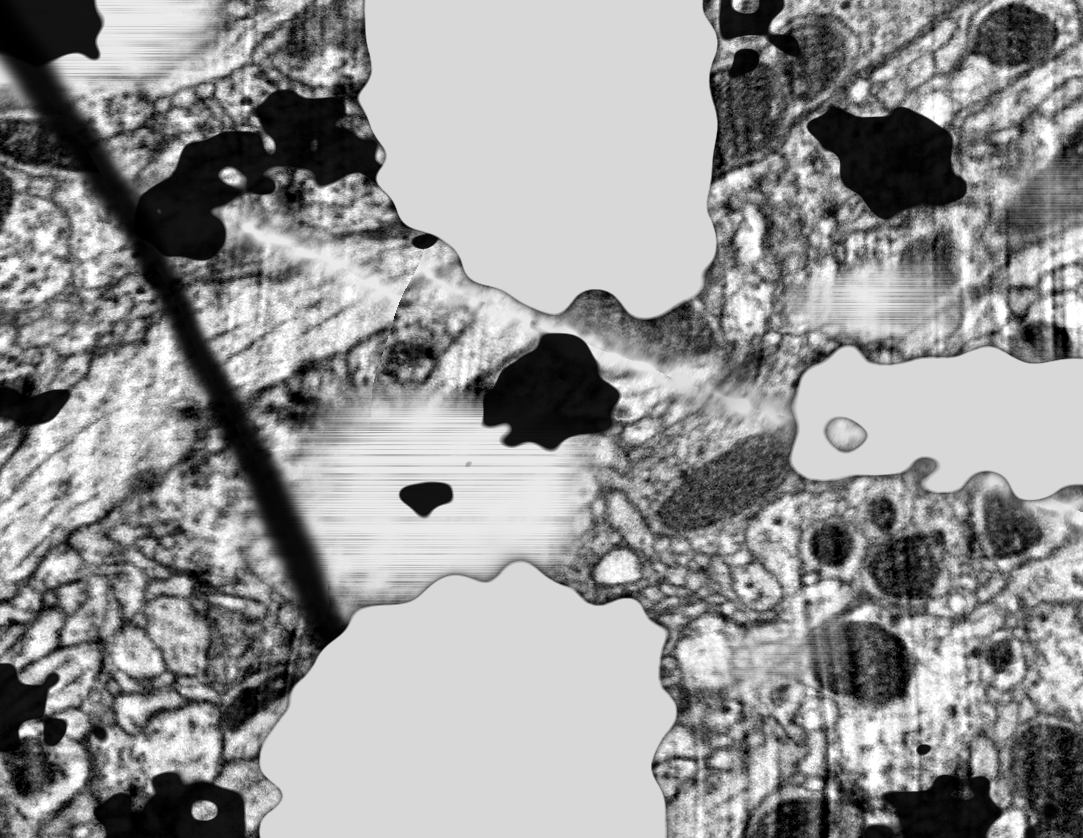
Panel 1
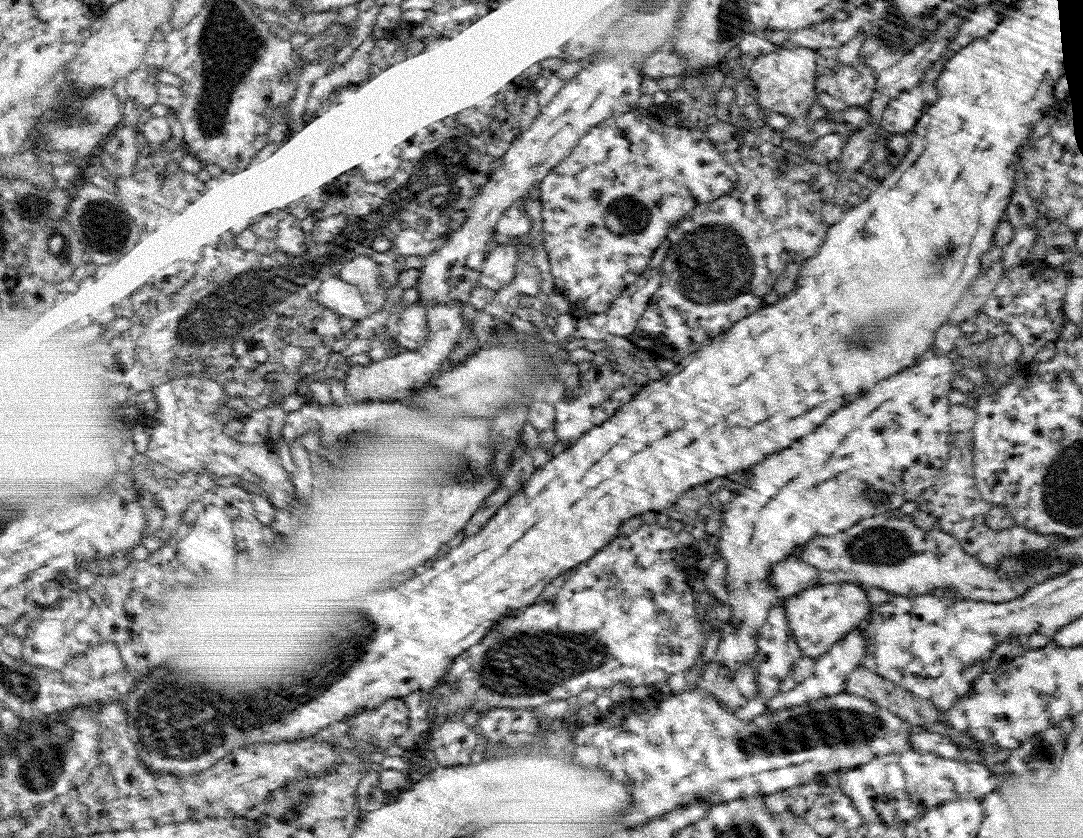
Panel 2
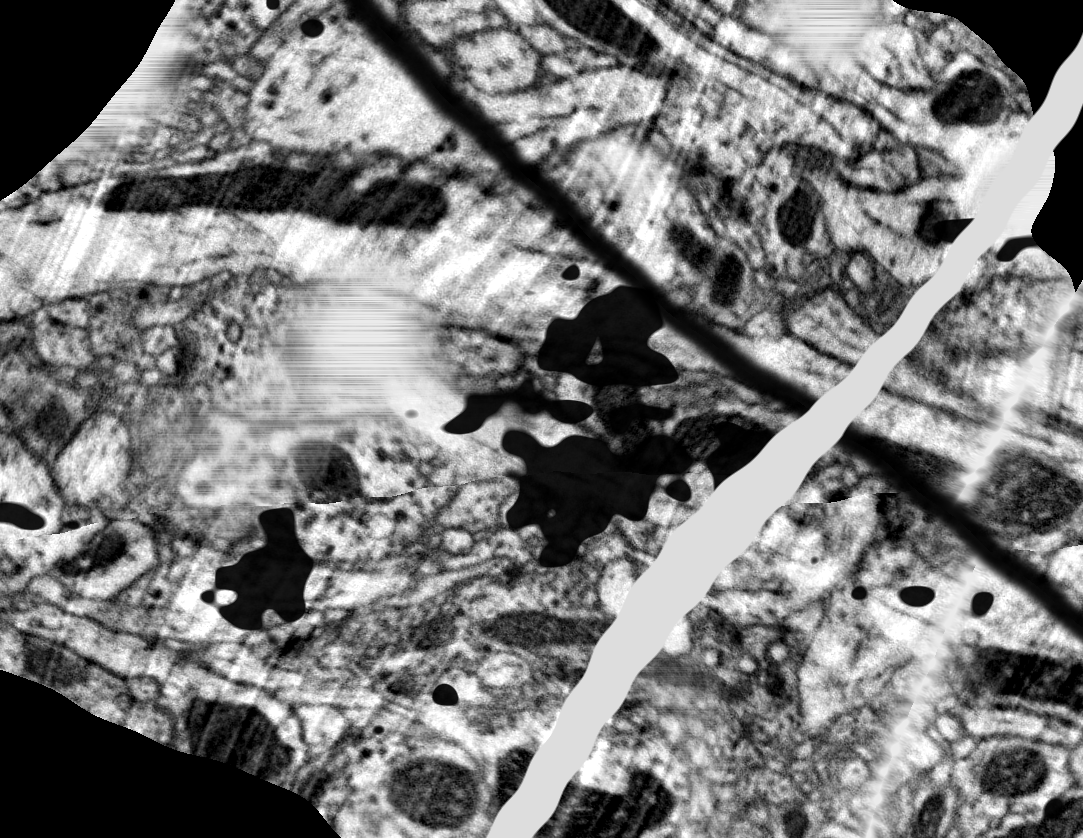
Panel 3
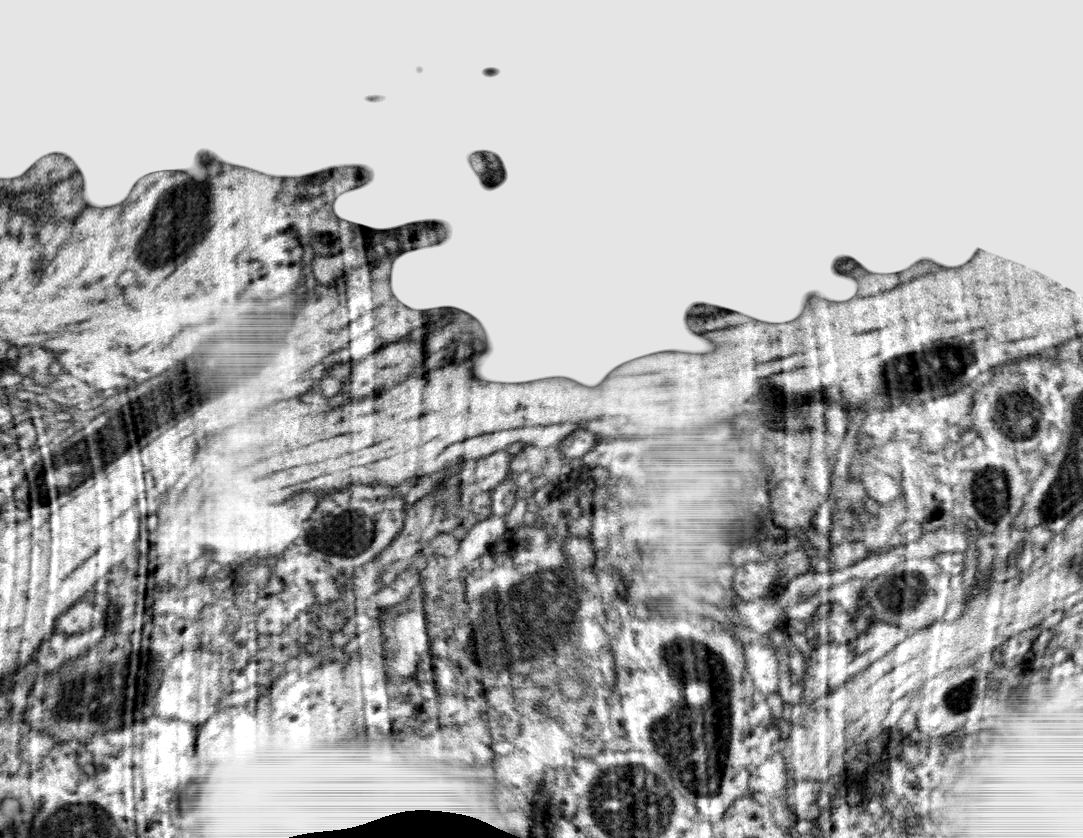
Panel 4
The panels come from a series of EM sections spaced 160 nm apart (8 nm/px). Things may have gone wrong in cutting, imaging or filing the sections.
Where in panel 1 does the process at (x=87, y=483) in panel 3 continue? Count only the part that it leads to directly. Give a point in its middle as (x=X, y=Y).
(x=183, y=635)

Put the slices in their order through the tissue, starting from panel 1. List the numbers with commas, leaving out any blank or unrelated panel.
1, 2, 3, 4

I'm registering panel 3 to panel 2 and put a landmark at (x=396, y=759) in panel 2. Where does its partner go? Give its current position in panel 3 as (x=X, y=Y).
(x=853, y=309)

